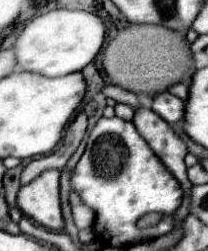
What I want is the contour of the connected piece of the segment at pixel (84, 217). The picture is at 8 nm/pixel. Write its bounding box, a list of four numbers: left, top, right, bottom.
[71,193,95,229]

